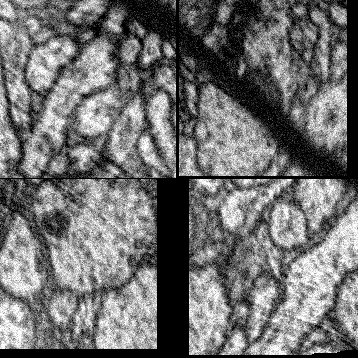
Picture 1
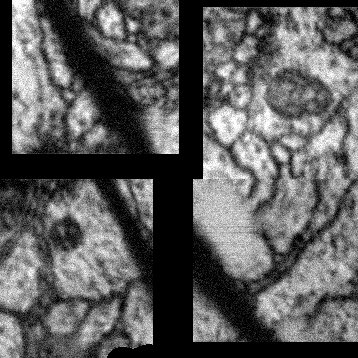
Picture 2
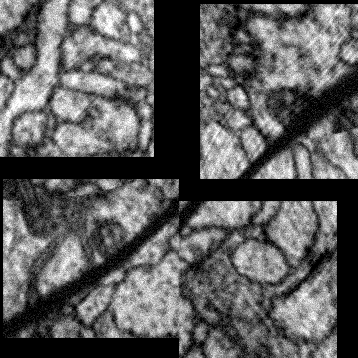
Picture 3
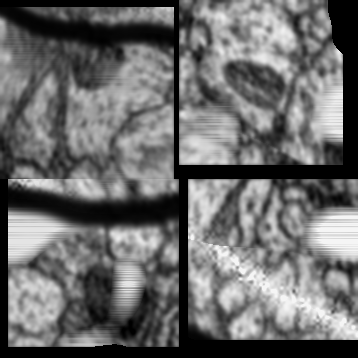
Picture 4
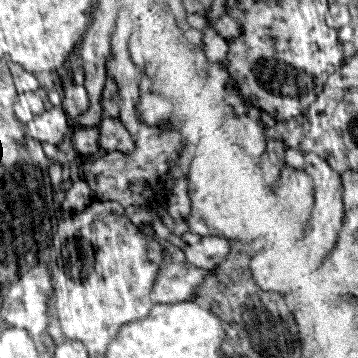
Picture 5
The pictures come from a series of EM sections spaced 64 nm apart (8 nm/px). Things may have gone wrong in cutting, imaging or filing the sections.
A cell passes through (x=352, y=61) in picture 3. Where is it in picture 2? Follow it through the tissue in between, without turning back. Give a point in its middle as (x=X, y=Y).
(x=338, y=30)

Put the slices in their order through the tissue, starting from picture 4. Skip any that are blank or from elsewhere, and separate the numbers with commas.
4, 5, 3, 2, 1

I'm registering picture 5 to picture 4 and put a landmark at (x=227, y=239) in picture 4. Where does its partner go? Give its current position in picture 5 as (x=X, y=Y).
(x=77, y=81)

